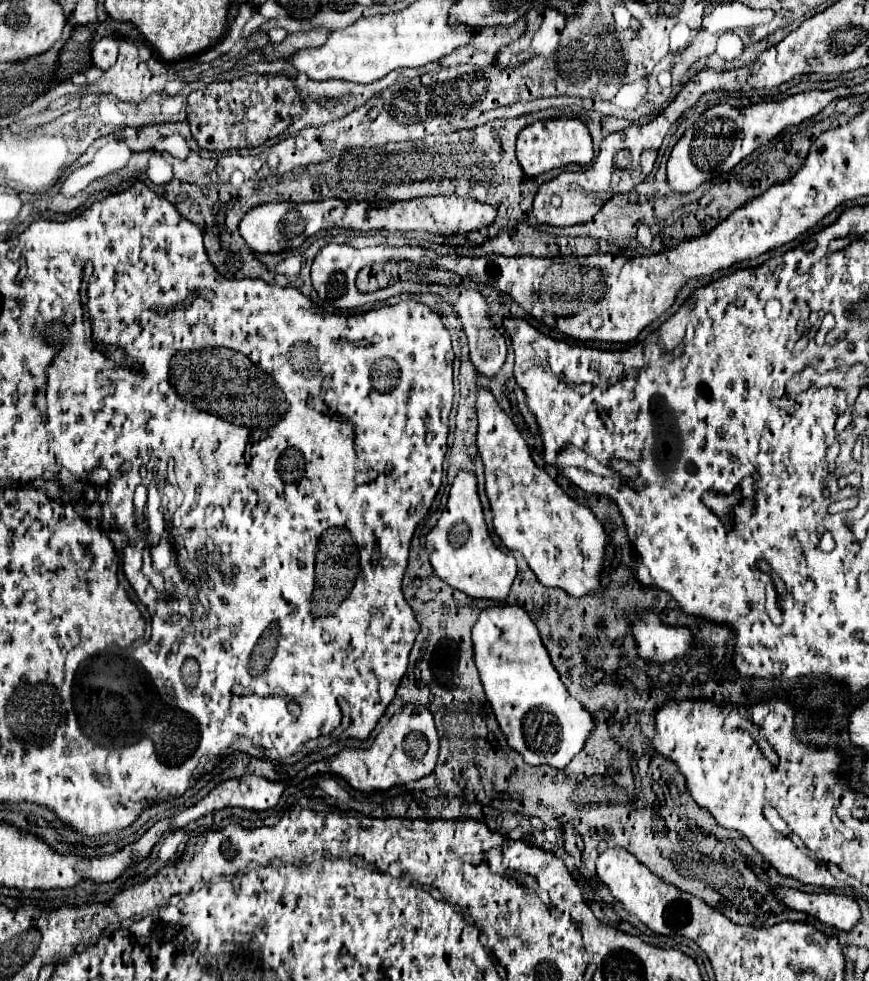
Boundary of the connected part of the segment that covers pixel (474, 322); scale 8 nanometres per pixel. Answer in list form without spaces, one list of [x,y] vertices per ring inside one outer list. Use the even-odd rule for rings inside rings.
[[[458,287],[460,289],[460,297],[456,301],[456,309],[458,309],[458,315],[462,319],[462,327],[464,327],[464,333],[466,333],[468,346],[470,350],[470,359],[476,369],[480,371],[480,377],[488,377],[492,379],[500,367],[504,365],[504,361],[507,356],[507,344],[506,339],[490,321],[492,313],[486,305],[486,299],[474,291],[474,289],[466,289],[466,287]]]

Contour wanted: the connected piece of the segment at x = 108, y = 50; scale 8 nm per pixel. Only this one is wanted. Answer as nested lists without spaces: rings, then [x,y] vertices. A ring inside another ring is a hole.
[[[104,37],[94,45],[92,59],[96,67],[108,69],[116,63],[116,57],[118,57],[118,37]]]

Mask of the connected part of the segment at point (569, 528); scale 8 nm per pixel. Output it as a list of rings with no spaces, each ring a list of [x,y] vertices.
[[[488,387],[476,393],[478,415],[478,451],[484,461],[486,495],[494,511],[494,531],[510,551],[520,551],[538,581],[546,587],[558,587],[572,597],[584,597],[600,591],[602,561],[610,537],[596,515],[576,503],[562,487],[528,457],[530,449],[514,427],[512,419],[500,409]]]

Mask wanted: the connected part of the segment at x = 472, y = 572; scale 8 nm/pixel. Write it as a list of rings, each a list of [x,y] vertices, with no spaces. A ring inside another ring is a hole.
[[[460,471],[450,487],[448,509],[444,509],[436,527],[426,535],[426,547],[434,573],[450,587],[464,591],[474,599],[504,601],[516,577],[516,559],[502,553],[486,527],[482,503],[478,497],[478,481],[472,471]]]

